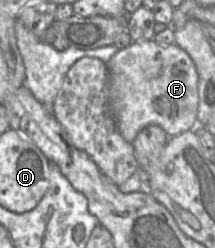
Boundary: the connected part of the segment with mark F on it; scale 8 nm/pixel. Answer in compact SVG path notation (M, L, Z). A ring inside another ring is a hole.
M153 39L135 41L119 49L106 65L109 107L127 142L133 143L139 131L148 125L158 125L172 136L199 125L198 74L190 56L178 45L160 45Z

